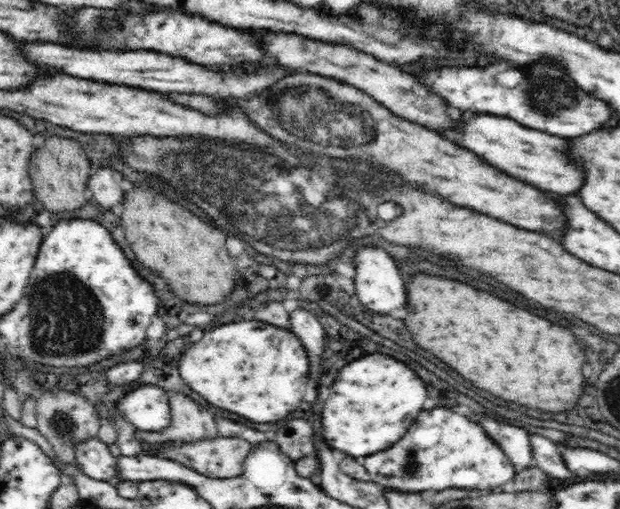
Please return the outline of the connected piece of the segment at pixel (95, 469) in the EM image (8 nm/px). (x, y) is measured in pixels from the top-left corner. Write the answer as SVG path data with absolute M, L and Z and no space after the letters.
M96 436L93 438L87 438L87 440L81 440L79 444L75 444L75 459L77 459L77 466L83 473L95 480L103 480L112 484L119 483L119 477L117 477L117 459L111 455L109 447L104 442L101 442Z

